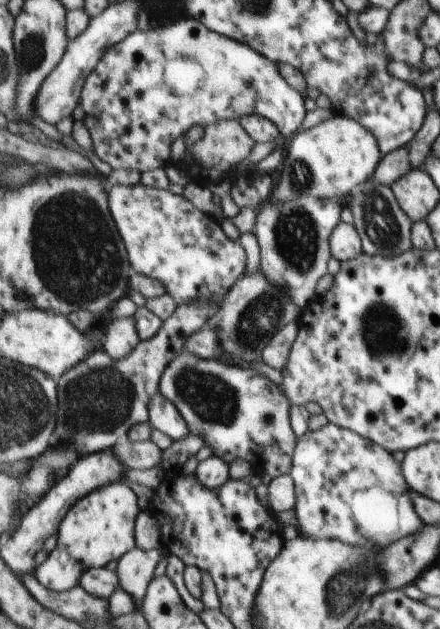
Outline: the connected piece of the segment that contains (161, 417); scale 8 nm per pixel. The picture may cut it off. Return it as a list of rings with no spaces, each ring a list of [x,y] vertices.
[[[158,393],[149,404],[149,421],[155,429],[172,437],[174,442],[180,441],[191,435],[189,425],[180,415],[178,407],[170,399],[164,399],[162,393]]]

